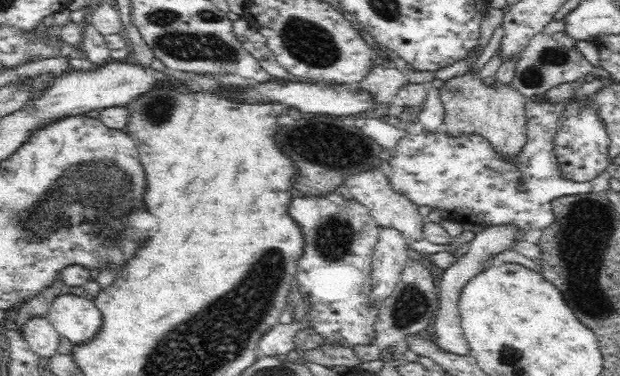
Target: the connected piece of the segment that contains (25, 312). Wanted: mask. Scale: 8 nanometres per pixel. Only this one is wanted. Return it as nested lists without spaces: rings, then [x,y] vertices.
[[[57,276],[48,288],[45,288],[38,295],[22,304],[22,308],[20,308],[18,314],[16,314],[16,323],[18,323],[18,326],[23,329],[24,323],[28,322],[30,318],[34,318],[34,316],[47,317],[52,302],[56,297],[63,294],[70,294],[72,287],[73,286],[64,283],[64,281],[60,279],[60,276]]]

